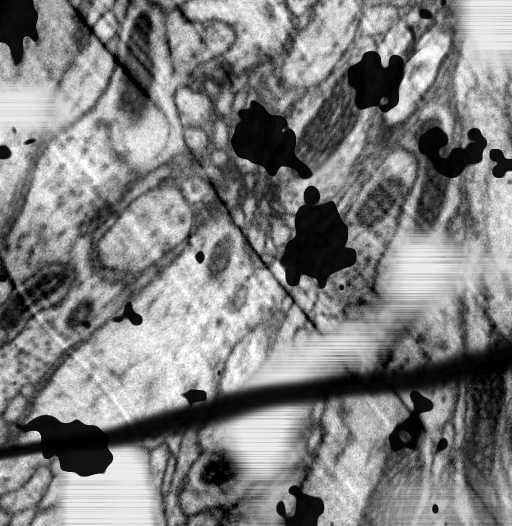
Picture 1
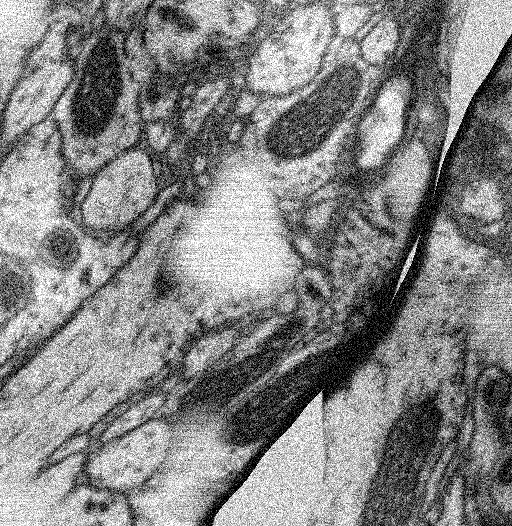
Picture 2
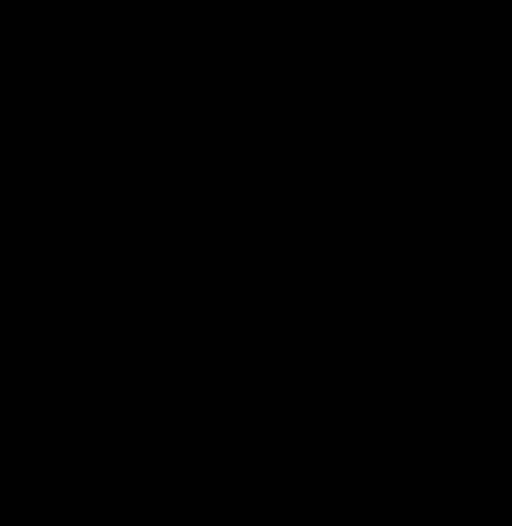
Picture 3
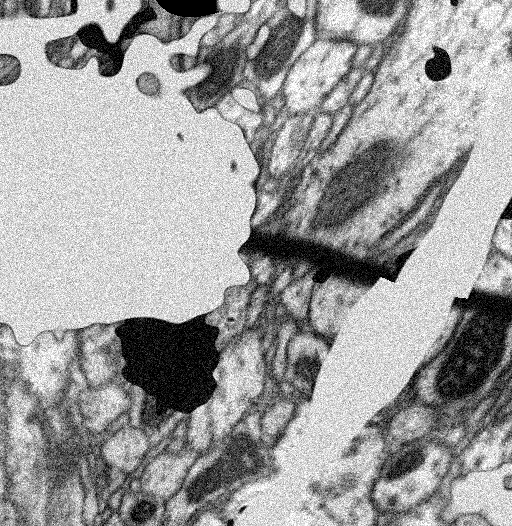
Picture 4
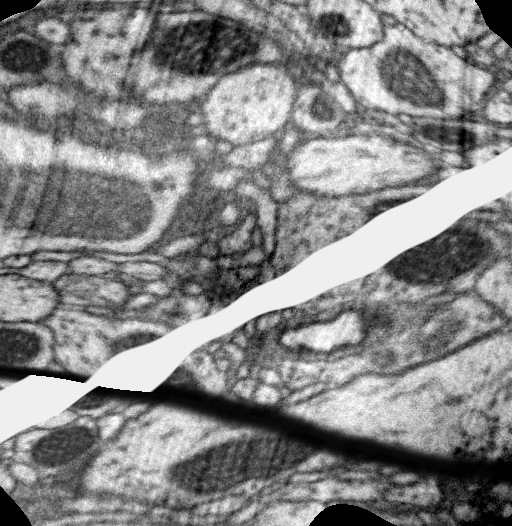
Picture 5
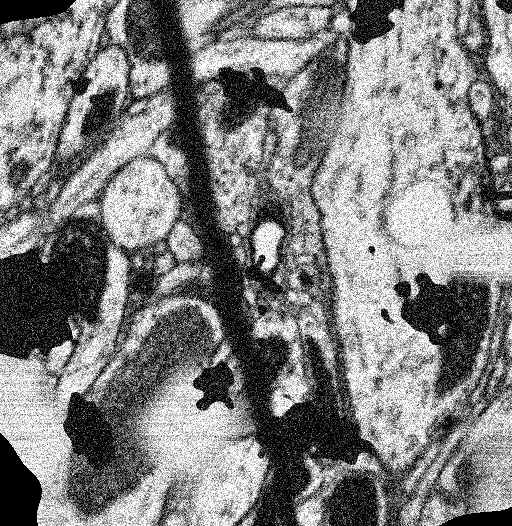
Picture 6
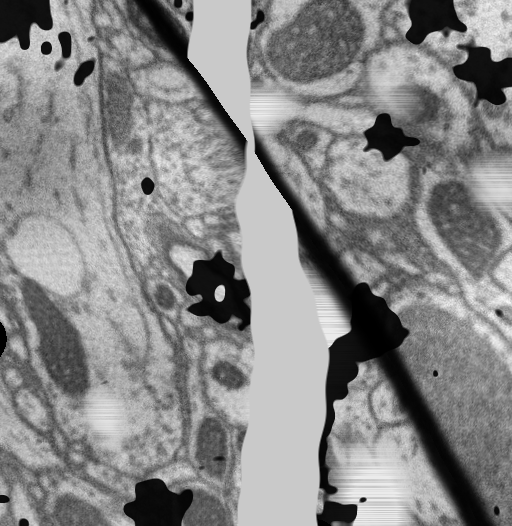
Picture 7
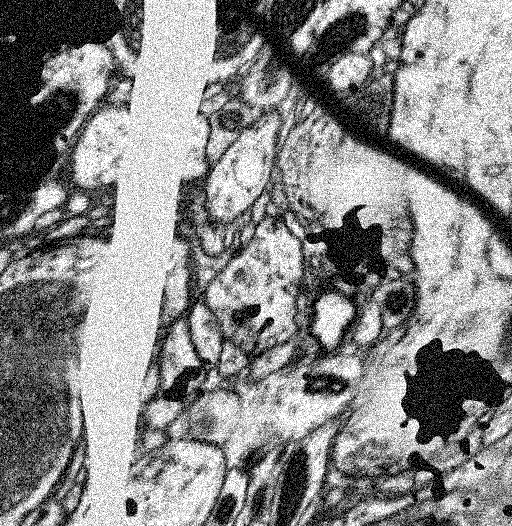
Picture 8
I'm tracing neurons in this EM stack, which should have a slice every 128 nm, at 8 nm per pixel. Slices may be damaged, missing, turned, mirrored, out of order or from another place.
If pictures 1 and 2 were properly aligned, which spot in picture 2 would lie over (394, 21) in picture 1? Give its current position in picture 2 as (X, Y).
(381, 12)

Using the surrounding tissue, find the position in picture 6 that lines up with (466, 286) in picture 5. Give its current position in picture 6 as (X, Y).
(290, 84)

